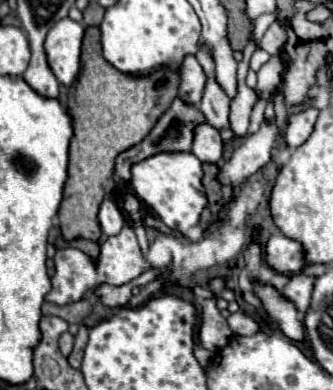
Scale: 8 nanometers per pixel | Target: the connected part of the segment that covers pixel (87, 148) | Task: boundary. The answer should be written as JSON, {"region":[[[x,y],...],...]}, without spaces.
{"region":[[[99,27],[85,29],[81,73],[75,85],[75,95],[69,97],[69,113],[73,117],[73,141],[69,143],[67,169],[69,177],[65,181],[65,193],[57,213],[57,221],[65,239],[85,237],[97,241],[101,237],[97,211],[103,197],[117,187],[113,177],[115,157],[131,145],[137,145],[151,131],[157,119],[177,97],[179,79],[179,71],[173,69],[157,69],[157,73],[149,73],[149,77],[129,77],[127,73],[113,69],[113,65],[101,57]]]}

